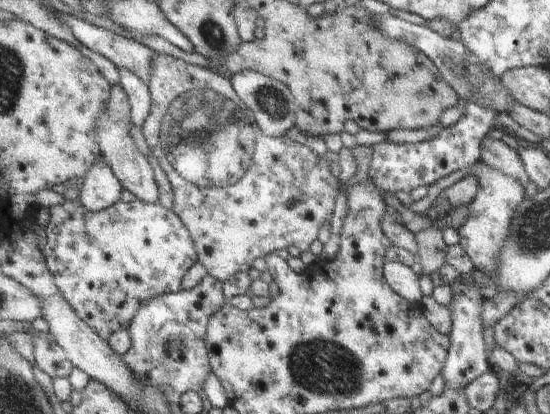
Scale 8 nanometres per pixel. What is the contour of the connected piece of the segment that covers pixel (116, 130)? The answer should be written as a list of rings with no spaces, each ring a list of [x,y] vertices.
[[[121,85],[113,86],[111,94],[111,102],[107,105],[103,116],[97,121],[97,138],[103,153],[103,161],[106,162],[107,166],[111,167],[114,175],[123,184],[123,189],[127,189],[134,194],[141,202],[146,202],[147,204],[158,203],[158,200],[160,200],[160,188],[158,188],[159,184],[154,178],[152,166],[140,154],[136,144],[134,144],[134,140],[130,138],[128,124],[132,123],[132,120],[129,97]]]

